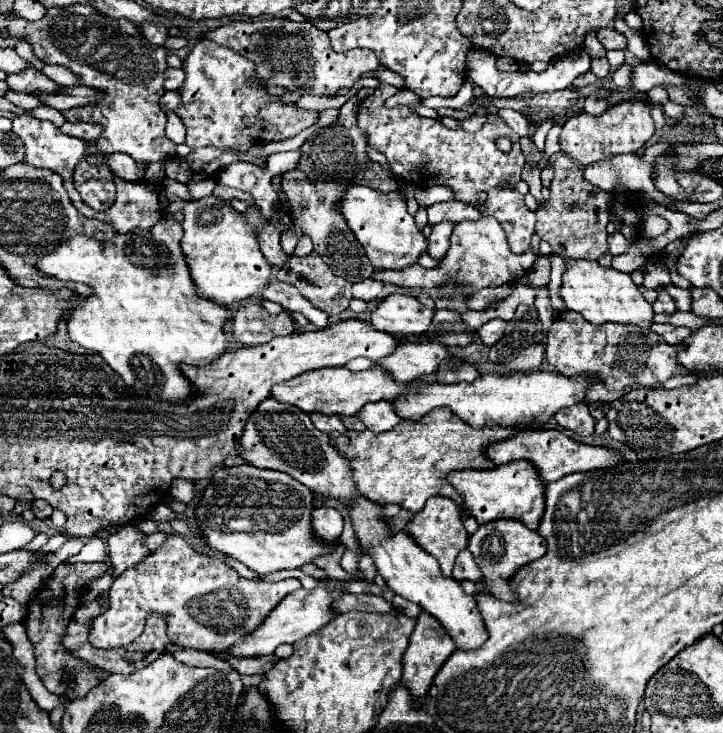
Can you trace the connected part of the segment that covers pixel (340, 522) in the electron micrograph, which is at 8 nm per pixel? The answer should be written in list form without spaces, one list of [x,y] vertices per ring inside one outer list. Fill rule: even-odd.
[[[318,507],[312,513],[312,527],[316,535],[320,535],[326,541],[334,541],[340,537],[344,527],[344,517],[338,509],[332,507]]]

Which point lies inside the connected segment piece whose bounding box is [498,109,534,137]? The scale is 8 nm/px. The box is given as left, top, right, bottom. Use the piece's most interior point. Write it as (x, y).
(519, 123)

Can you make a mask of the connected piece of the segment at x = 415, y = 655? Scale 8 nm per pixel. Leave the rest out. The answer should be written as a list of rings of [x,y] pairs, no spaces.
[[[420,611],[420,615],[416,617],[416,627],[412,631],[412,637],[410,637],[410,645],[408,645],[408,649],[404,653],[404,659],[402,659],[402,667],[404,667],[402,681],[406,683],[406,687],[410,689],[410,693],[414,693],[414,697],[422,699],[422,695],[426,695],[426,691],[428,691],[434,675],[442,667],[442,663],[452,655],[454,649],[456,649],[456,643],[446,633],[446,629],[442,627],[442,623],[436,617],[432,617],[430,613]]]

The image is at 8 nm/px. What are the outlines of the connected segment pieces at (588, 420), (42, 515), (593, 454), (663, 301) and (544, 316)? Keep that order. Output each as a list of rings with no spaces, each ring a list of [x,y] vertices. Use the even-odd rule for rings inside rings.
[[[572,405],[570,409],[560,409],[554,419],[558,421],[558,425],[562,425],[564,429],[570,429],[578,435],[590,435],[594,433],[594,417],[588,411],[588,405]]]
[[[34,501],[32,503],[32,511],[34,511],[36,519],[48,519],[52,515],[53,508],[50,507],[48,501]]]
[[[526,429],[520,431],[518,435],[494,443],[486,449],[486,455],[496,463],[496,465],[504,465],[516,459],[528,459],[534,461],[534,467],[540,471],[540,477],[550,483],[550,481],[558,481],[564,475],[570,473],[578,473],[578,471],[594,471],[594,469],[602,469],[602,467],[610,467],[610,465],[618,465],[624,463],[622,455],[610,447],[594,447],[594,445],[584,445],[584,443],[576,443],[574,439],[570,439],[566,433],[562,431],[546,431],[546,429]]]
[[[660,285],[660,287],[656,287],[656,291],[658,291],[658,299],[652,303],[652,309],[656,313],[674,313],[676,305],[674,305],[674,299],[668,295],[666,287]]]
[[[544,289],[544,291],[538,291],[536,301],[534,301],[534,307],[536,307],[538,315],[540,315],[540,321],[542,321],[544,331],[548,331],[550,325],[552,325],[552,321],[554,321],[554,309],[552,309],[552,305],[550,305],[548,291],[546,291],[546,289]]]

